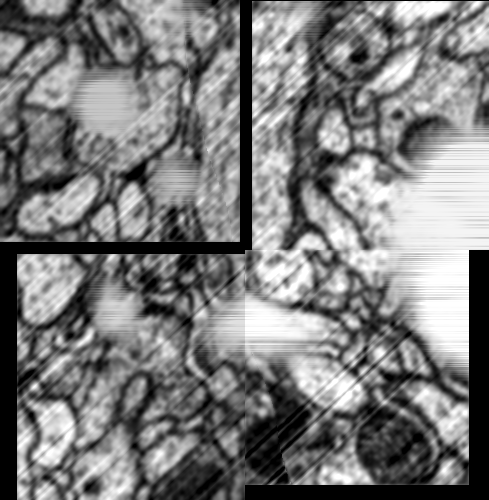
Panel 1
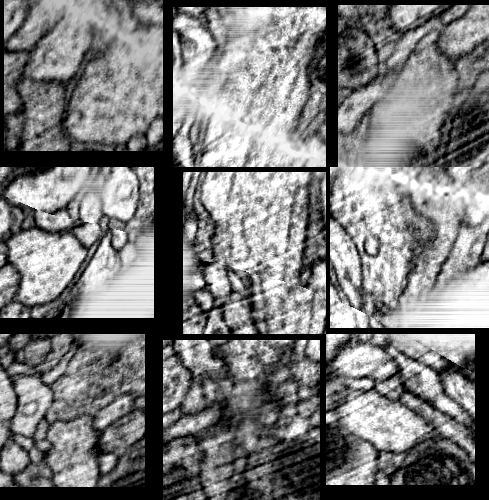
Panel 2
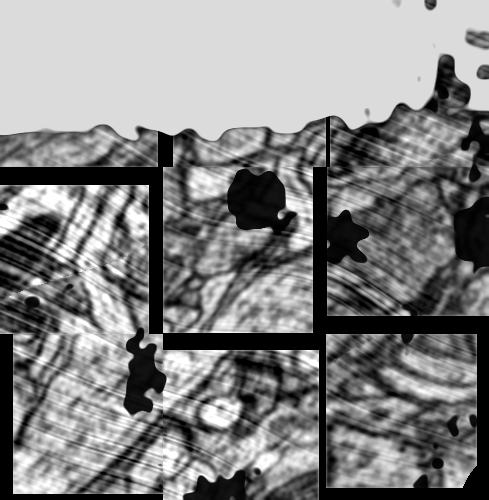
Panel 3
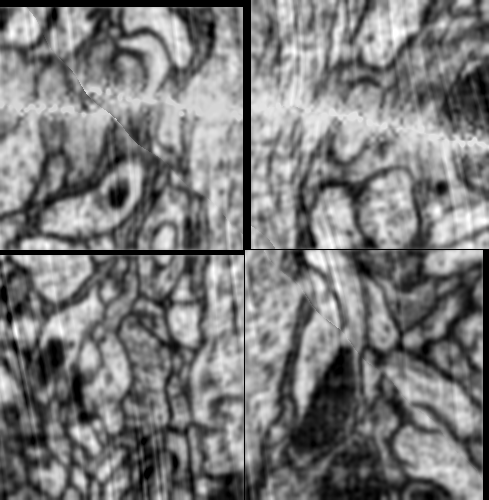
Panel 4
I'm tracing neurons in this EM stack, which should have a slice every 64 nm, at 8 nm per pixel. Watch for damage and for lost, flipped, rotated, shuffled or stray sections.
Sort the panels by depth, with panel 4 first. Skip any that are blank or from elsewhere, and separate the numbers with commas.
4, 3, 2, 1

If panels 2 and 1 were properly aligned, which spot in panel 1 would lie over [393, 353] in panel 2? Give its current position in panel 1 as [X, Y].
[360, 326]

